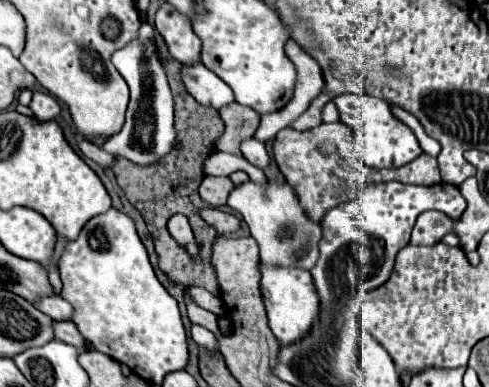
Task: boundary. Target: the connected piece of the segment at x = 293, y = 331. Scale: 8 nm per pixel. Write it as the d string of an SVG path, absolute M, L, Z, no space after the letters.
M260 264L260 290L262 290L262 300L266 306L268 314L268 324L282 344L292 344L298 338L306 336L306 332L314 326L314 320L318 318L318 308L320 300L312 282L312 276L308 270L302 268L282 268L282 266L268 266Z

